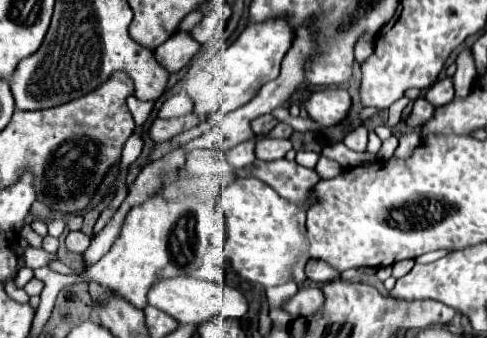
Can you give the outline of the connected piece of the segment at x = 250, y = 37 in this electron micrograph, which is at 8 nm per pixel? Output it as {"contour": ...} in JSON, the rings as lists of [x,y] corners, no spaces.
{"contour":[[[290,16],[248,24],[234,44],[216,54],[204,70],[186,80],[184,88],[194,100],[192,112],[200,116],[220,116],[222,110],[230,112],[234,108],[240,108],[242,104],[248,104],[258,94],[258,88],[262,88],[262,84],[278,78],[280,62],[290,50],[292,38],[294,32],[290,28]]]}

